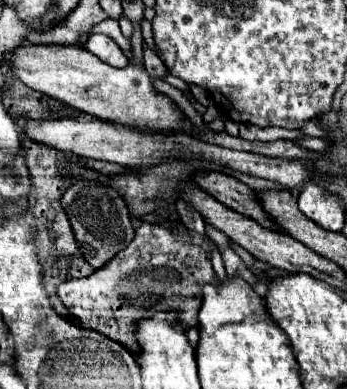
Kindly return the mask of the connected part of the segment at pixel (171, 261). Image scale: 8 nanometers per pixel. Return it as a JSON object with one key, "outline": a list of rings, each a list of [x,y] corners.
{"outline":[[[141,223],[141,227],[135,231],[133,241],[129,243],[127,249],[119,251],[111,261],[107,261],[101,269],[91,273],[89,277],[83,279],[71,279],[65,281],[57,287],[57,295],[61,303],[69,309],[69,317],[75,319],[81,327],[93,329],[101,335],[107,335],[109,339],[121,343],[129,353],[139,351],[139,341],[135,337],[135,323],[145,317],[153,317],[153,313],[159,311],[177,311],[179,313],[179,323],[189,329],[189,327],[199,327],[199,307],[201,307],[201,285],[211,283],[215,285],[215,271],[211,267],[211,261],[207,259],[205,251],[201,247],[195,247],[189,243],[189,233],[181,227],[181,233],[173,233],[157,223]]]}

